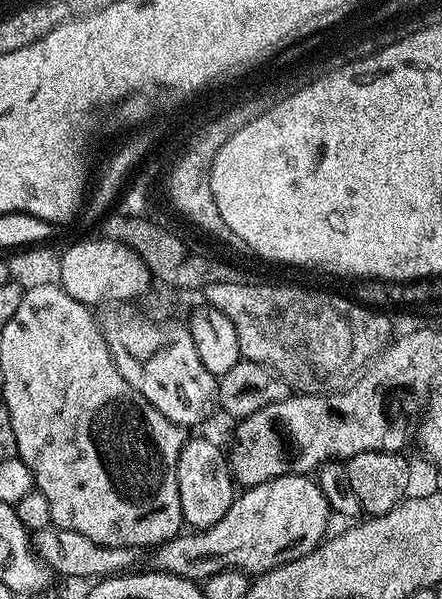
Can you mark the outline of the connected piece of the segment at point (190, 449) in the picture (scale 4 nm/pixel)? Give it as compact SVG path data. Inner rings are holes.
M204 436L185 439L176 467L176 477L184 523L189 529L203 530L214 526L230 510L234 499L234 481L228 471L225 449L220 449L214 441Z

